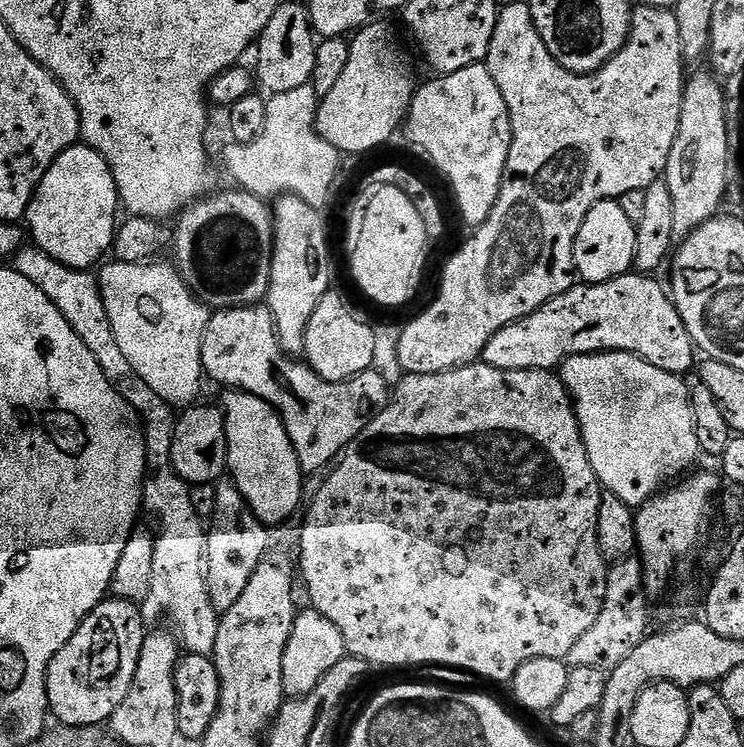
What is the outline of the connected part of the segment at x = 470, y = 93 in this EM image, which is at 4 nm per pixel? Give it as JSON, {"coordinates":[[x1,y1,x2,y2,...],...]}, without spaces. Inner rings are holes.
{"coordinates":[[487,63,466,66,454,74,437,75,429,84,421,83,412,97,412,105,406,117,408,140,420,152,428,155,428,160,448,179,452,192,456,195,456,204,460,207,460,216,475,230,485,224,500,197,500,187,504,181,506,162,512,145,512,116,498,90,498,82,488,72]]}

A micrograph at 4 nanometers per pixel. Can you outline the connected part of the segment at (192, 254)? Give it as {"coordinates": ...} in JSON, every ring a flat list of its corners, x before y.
{"coordinates":[[217,191,189,204,174,222,172,246,179,277,212,310,259,305,270,286,272,209,250,192,233,191]]}

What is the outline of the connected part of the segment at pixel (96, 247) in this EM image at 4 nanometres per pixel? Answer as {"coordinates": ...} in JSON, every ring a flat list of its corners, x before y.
{"coordinates":[[77,142,55,160,36,187,28,207,27,231,31,243,50,258,71,268,92,270,105,259,108,247,113,247,118,229,116,208,120,207,120,192,110,166,102,154]]}

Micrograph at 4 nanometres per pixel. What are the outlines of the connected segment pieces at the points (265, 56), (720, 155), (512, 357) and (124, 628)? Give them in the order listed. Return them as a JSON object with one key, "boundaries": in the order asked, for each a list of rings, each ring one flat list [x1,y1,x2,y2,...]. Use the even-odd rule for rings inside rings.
{"boundaries":[[[281,3,274,10,274,18,266,26,258,41,260,53,256,56,254,76,268,94,290,91,306,86,314,74,314,58,318,37,312,30,312,20,308,17,308,9,303,3]],[[705,72,698,73,693,80,691,77,684,85,678,138,674,138,674,150,670,150,668,165,662,177,670,186,670,198,674,198,674,234,677,238,689,236,717,215,721,211,720,203,723,205,728,195,728,98,721,81,715,75]],[[629,274,601,284,577,283,569,292,555,296,550,302,543,304,534,314,515,320,510,326,498,330,498,334,494,334,490,342,486,342,482,360,498,370,556,370,570,356,595,352,629,352,640,356,659,370,683,378,693,371,697,363,696,356,698,357,698,349,692,343,690,330,686,330,686,322,682,322,682,314,678,314,669,289,665,285,663,288,651,275]],[[105,598,78,626,74,638,58,650,48,667,48,706,53,717,66,726,90,726,111,721,114,710,122,706,122,698,134,682,134,670,138,666,140,651,144,645,146,625,144,613,129,600]]]}

